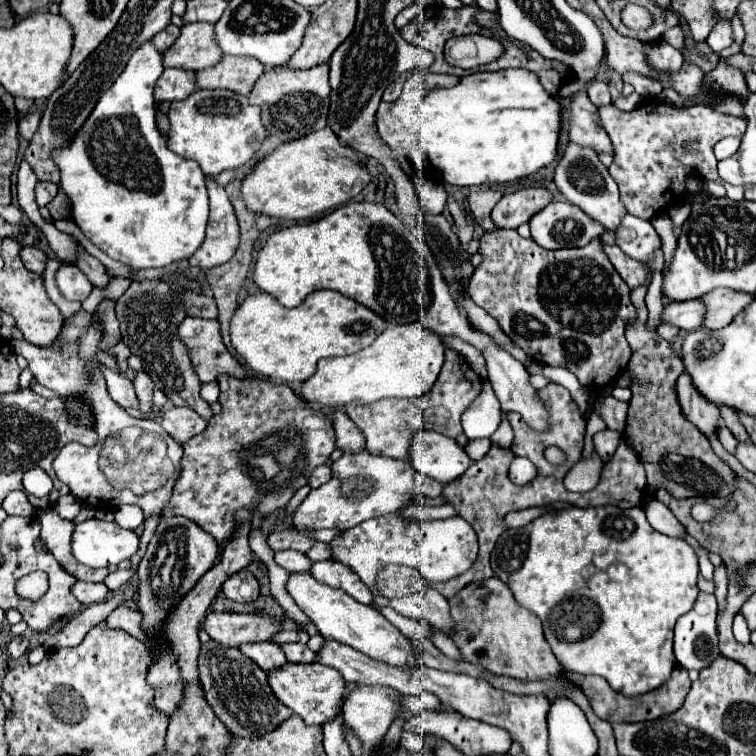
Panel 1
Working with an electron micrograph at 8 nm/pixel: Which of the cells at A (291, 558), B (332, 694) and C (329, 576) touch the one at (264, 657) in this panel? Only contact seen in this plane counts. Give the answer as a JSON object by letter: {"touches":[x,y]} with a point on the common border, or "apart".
{"A":"apart","B":{"touches":[277,668]},"C":"apart"}

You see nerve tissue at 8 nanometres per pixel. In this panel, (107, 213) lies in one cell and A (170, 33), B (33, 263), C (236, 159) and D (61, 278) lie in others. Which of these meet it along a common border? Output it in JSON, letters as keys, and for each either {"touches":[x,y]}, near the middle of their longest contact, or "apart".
{"A":{"touches":[154,47]},"B":"apart","C":{"touches":[184,158]},"D":"apart"}

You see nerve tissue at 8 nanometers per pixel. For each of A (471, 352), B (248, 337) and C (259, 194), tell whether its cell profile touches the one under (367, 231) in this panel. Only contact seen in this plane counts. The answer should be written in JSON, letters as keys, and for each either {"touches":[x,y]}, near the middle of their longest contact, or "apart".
{"A":{"touches":[474,346]},"B":{"touches":[330,290]},"C":{"touches":[326,213]}}

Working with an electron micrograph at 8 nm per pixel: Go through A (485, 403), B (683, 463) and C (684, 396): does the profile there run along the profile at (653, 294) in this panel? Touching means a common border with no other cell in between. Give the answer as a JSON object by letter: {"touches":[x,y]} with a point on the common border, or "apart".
{"A":"apart","B":{"touches":[647,309]},"C":"apart"}

